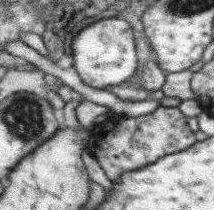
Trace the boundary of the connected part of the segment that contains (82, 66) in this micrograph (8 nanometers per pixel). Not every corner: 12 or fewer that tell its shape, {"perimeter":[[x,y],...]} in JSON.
{"perimeter":[[103,18],[71,41],[83,83],[123,86],[139,67],[129,21]]}

